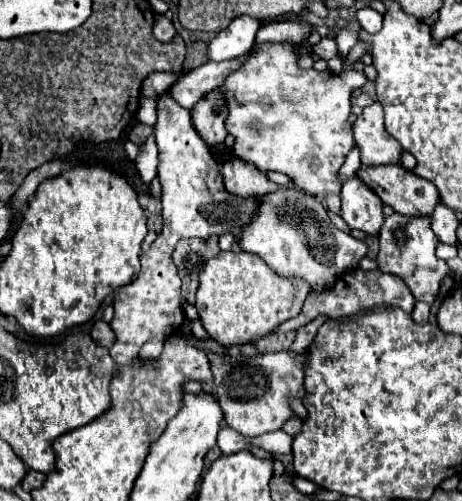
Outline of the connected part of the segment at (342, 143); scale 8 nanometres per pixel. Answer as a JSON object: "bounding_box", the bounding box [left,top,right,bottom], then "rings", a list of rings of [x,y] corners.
{"bounding_box":[222,44,366,196],"rings":[[[264,44],[240,70],[232,72],[222,84],[230,110],[226,130],[236,138],[234,152],[244,162],[264,172],[284,172],[314,196],[340,192],[336,174],[356,144],[352,126],[346,122],[350,96],[354,88],[366,84],[366,76],[354,70],[344,74],[300,70],[296,62],[298,52],[292,46]]]}

